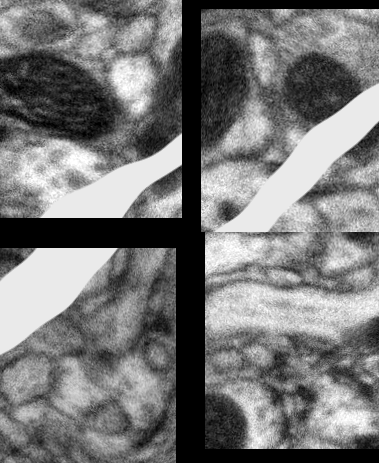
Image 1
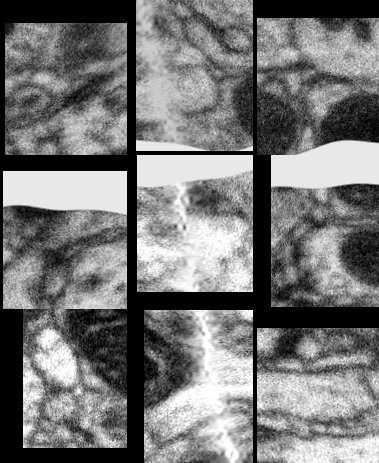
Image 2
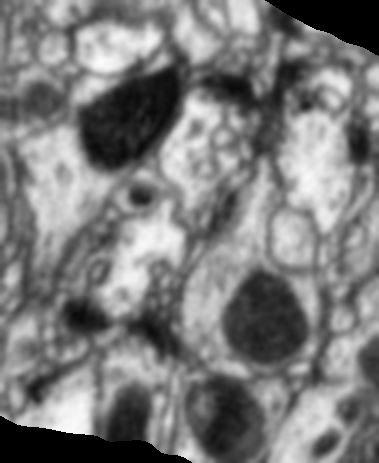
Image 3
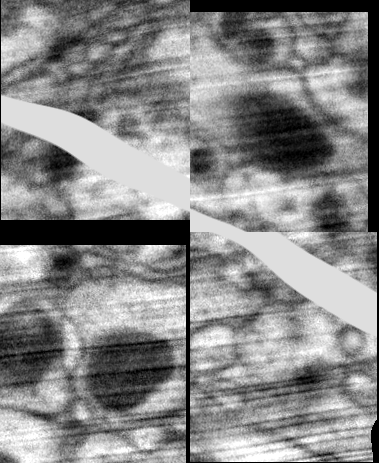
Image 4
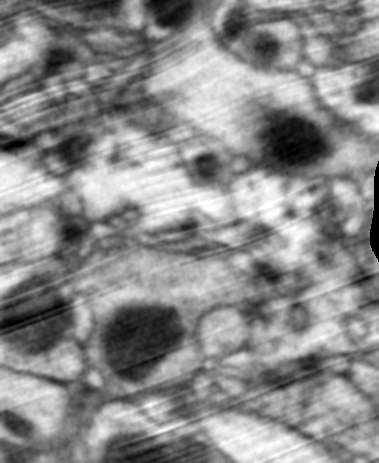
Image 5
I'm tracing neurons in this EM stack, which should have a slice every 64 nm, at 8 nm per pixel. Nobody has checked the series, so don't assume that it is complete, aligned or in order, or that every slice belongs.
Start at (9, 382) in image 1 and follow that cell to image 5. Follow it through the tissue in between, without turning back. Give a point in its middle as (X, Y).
(226, 330)

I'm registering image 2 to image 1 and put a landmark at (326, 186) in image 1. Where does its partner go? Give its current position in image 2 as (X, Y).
(289, 70)

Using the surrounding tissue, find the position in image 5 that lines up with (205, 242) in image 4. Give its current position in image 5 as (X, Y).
(213, 233)

